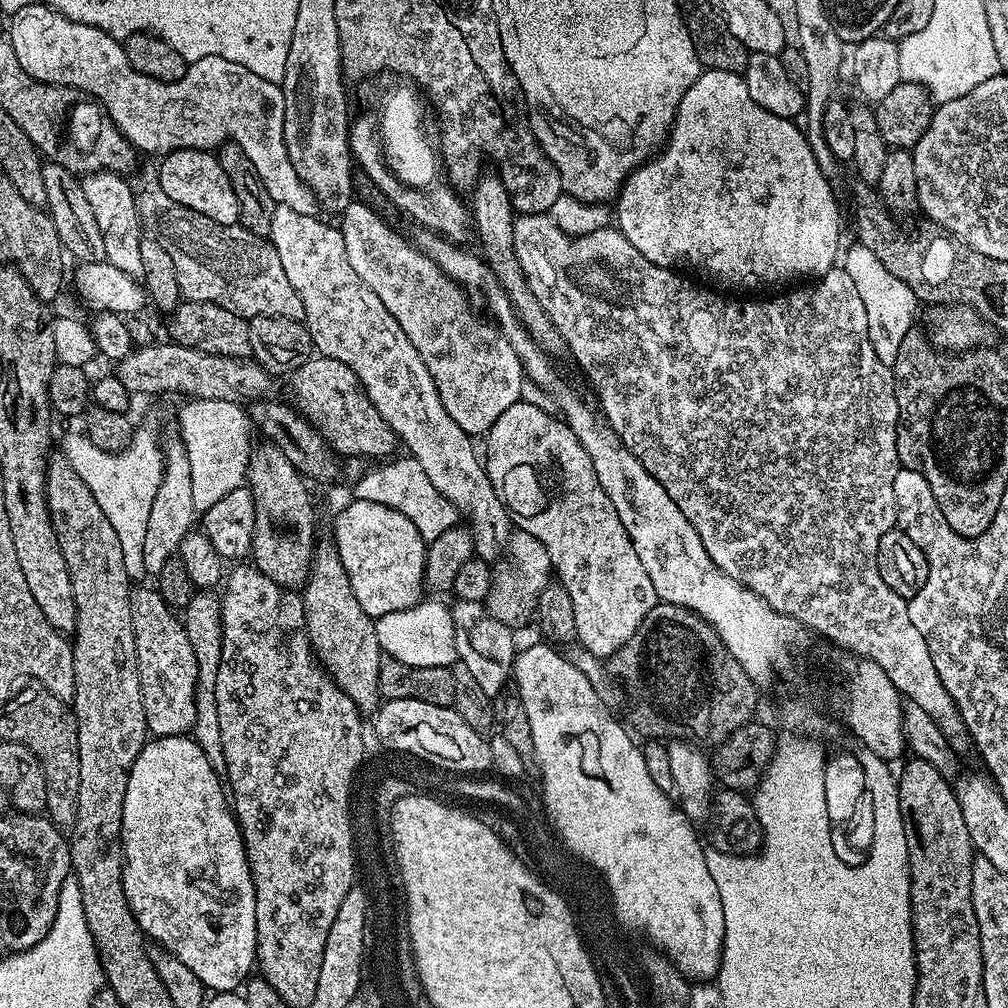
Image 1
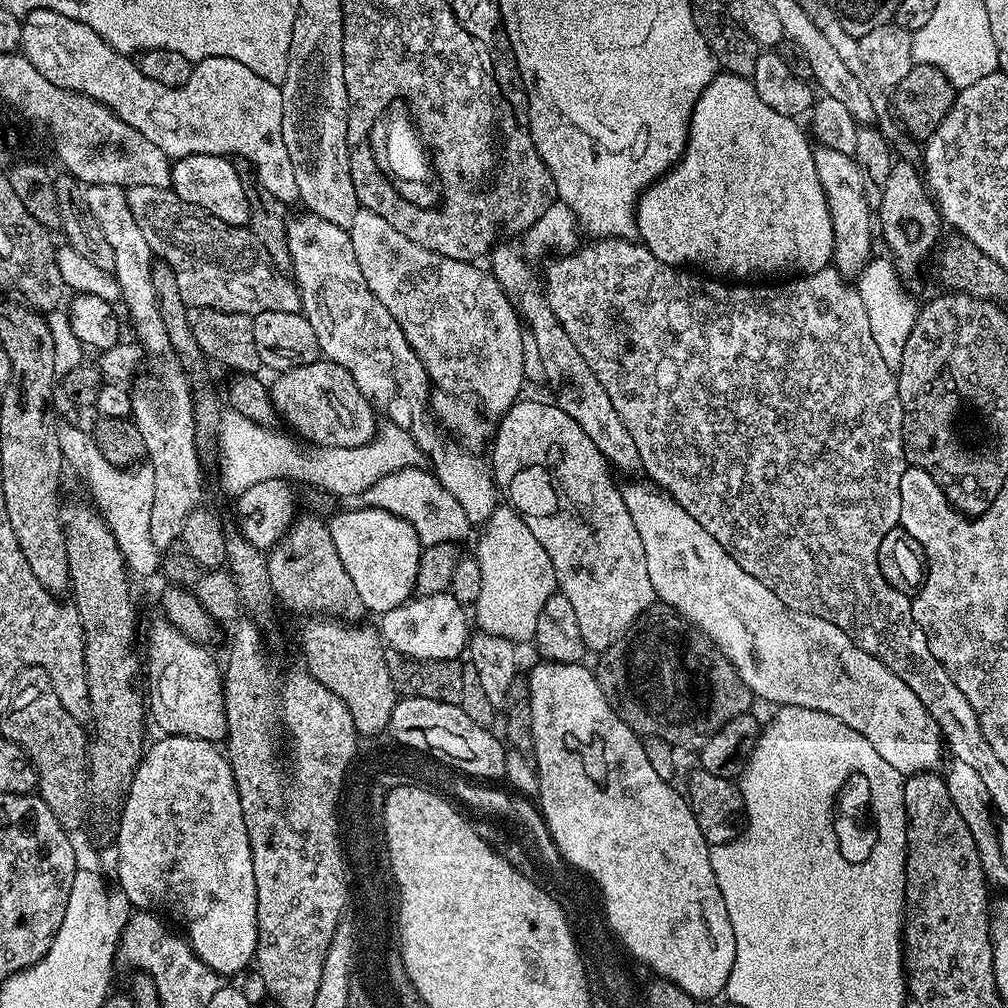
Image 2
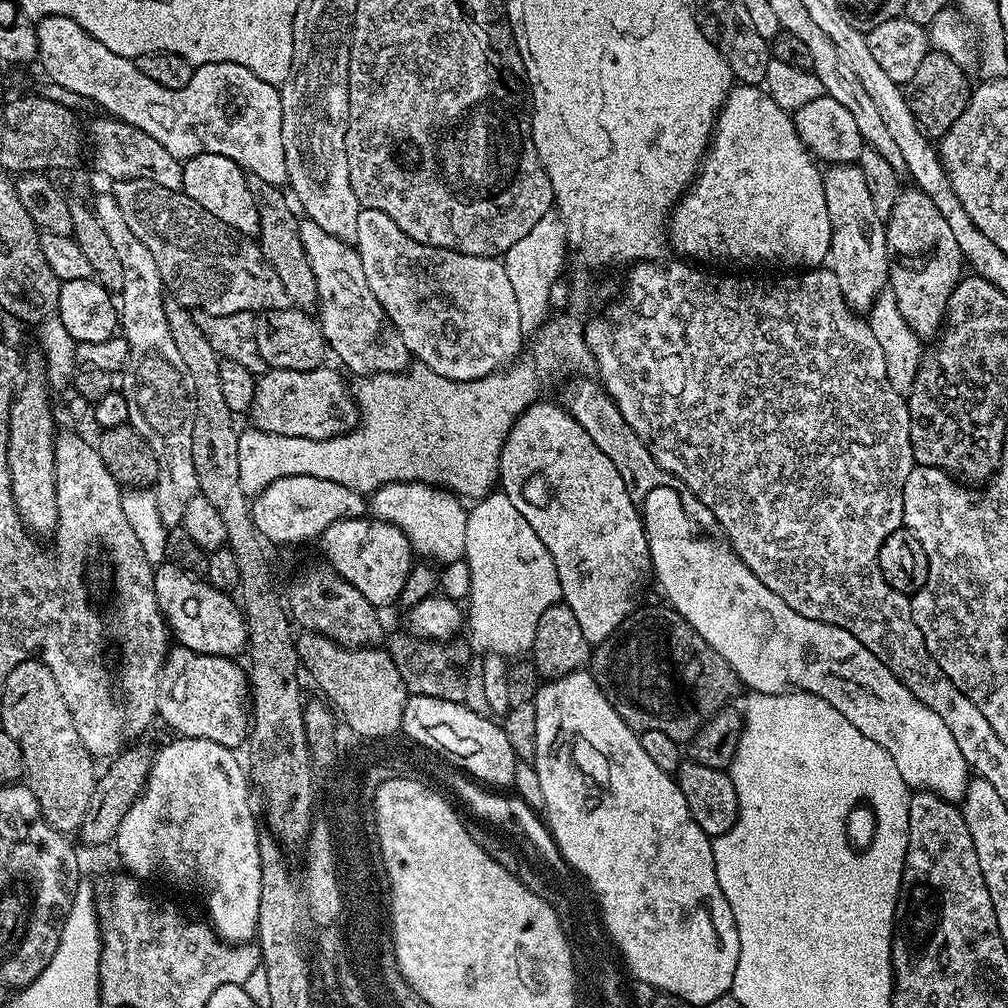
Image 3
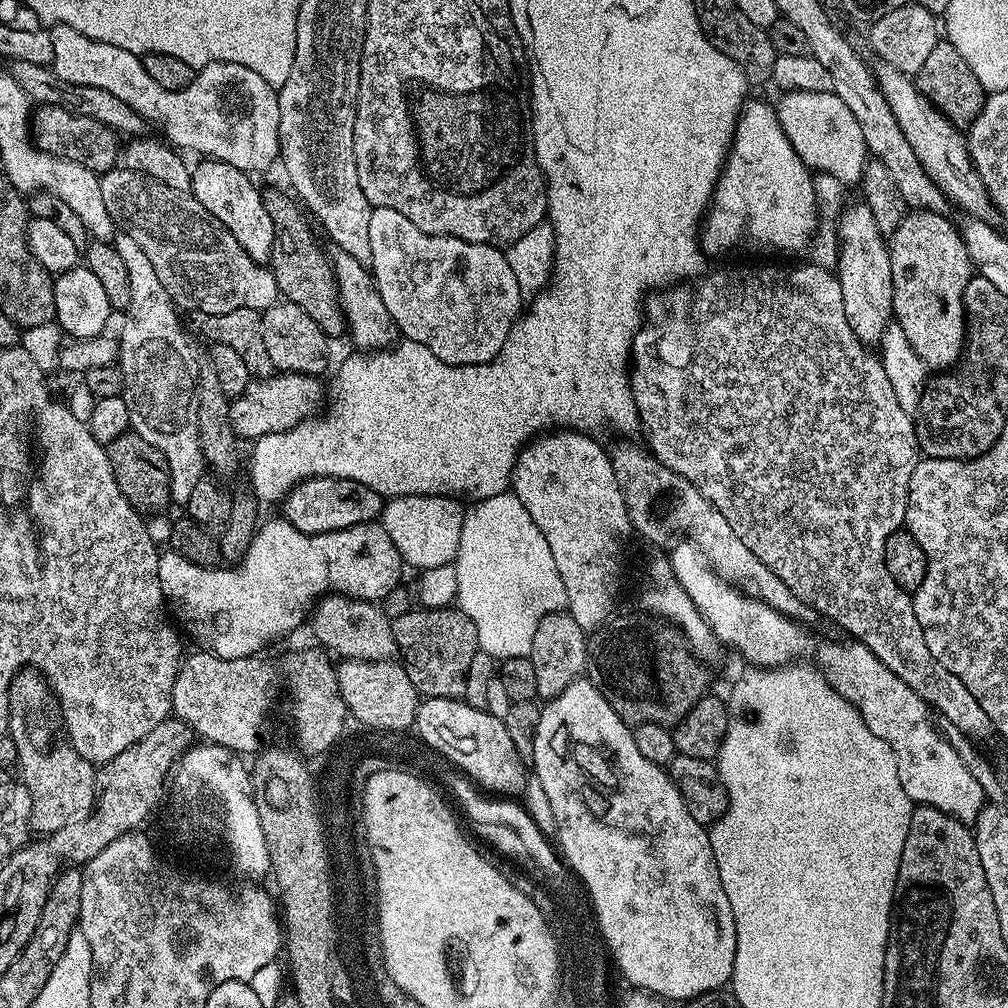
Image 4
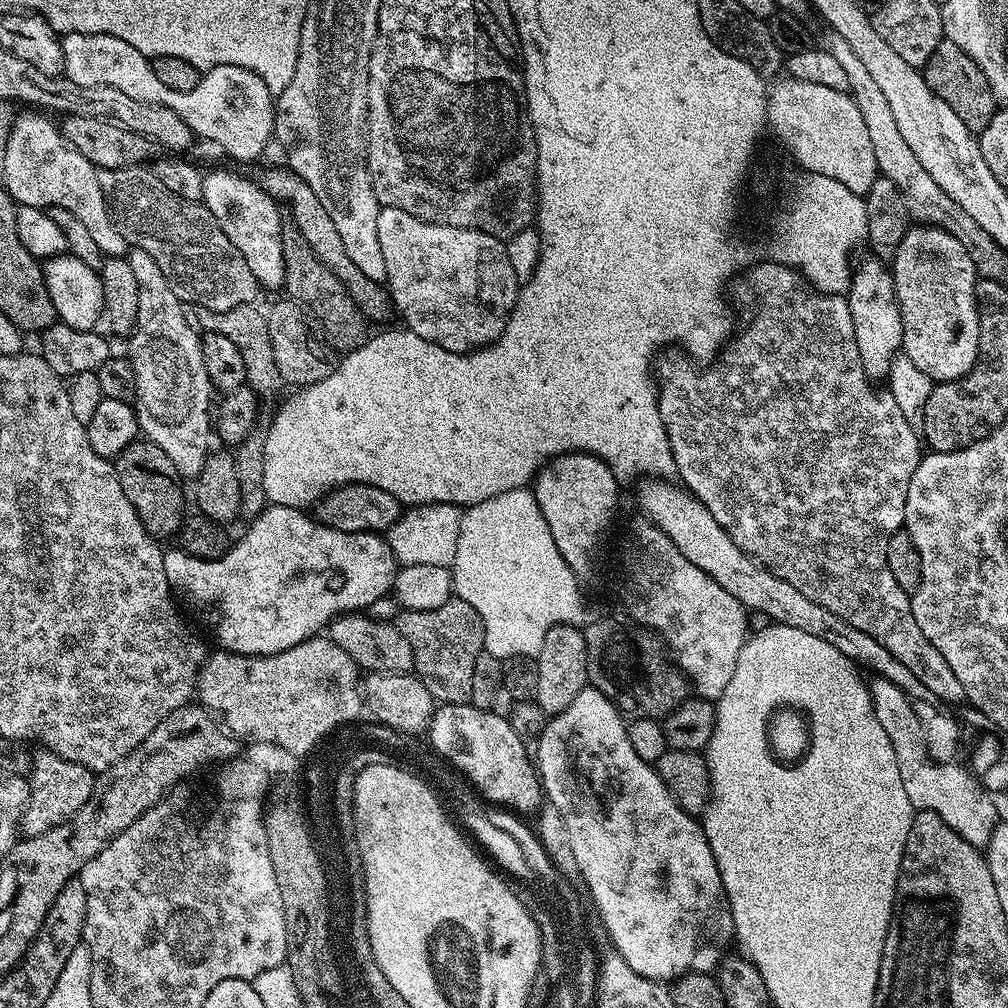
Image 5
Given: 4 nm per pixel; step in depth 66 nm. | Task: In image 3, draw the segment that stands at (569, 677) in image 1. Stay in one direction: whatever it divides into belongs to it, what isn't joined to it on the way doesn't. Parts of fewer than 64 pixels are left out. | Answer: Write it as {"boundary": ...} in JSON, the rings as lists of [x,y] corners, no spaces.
{"boundary":[[[581,670],[571,672],[565,676],[557,676],[541,683],[534,701],[536,705],[536,758],[534,767],[538,774],[538,783],[542,786],[543,819],[547,829],[558,846],[562,846],[563,852],[568,852],[568,860],[576,864],[576,868],[584,868],[587,876],[592,876],[594,890],[600,892],[602,901],[602,914],[608,915],[610,931],[616,932],[618,946],[624,948],[627,971],[633,972],[644,984],[652,988],[660,988],[661,993],[676,996],[689,1006],[707,1006],[714,1002],[714,998],[722,998],[729,995],[734,982],[734,970],[738,970],[738,954],[740,943],[738,942],[738,926],[734,922],[734,914],[730,910],[730,902],[726,902],[726,894],[722,894],[722,886],[718,886],[718,874],[714,870],[714,850],[712,840],[694,822],[690,814],[690,806],[686,806],[686,798],[682,798],[682,790],[676,785],[673,773],[664,772],[655,762],[648,757],[646,750],[642,750],[640,737],[632,731],[626,722],[610,706],[606,694],[598,686],[591,671]]]}

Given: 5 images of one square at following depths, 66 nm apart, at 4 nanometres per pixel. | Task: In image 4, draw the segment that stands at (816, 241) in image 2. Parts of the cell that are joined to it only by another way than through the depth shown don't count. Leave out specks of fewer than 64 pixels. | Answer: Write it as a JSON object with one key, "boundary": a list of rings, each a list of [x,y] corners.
{"boundary":[[[749,99],[740,111],[728,159],[720,171],[716,188],[712,191],[712,202],[702,221],[700,243],[705,253],[800,252],[817,235],[816,220],[818,205],[813,173],[804,165],[802,158],[798,158],[798,150],[790,146],[790,138],[786,138],[778,122],[775,107],[764,100]]]}

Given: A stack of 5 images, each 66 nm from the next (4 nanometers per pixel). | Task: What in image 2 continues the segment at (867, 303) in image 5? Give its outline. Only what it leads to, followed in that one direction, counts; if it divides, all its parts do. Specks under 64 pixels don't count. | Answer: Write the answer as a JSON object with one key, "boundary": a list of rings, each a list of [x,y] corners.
{"boundary":[[[812,144],[814,170],[822,182],[826,194],[826,206],[830,210],[830,222],[834,230],[832,264],[845,278],[859,277],[860,271],[873,259],[872,228],[874,232],[874,207],[867,201],[862,168],[856,165],[856,157],[838,150],[830,150],[825,144]]]}

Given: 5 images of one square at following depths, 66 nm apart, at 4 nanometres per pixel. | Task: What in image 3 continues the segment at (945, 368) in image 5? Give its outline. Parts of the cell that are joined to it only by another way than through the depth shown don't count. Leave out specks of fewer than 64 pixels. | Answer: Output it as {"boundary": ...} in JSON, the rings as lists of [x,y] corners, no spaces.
{"boundary":[[[909,187],[901,191],[886,221],[888,288],[898,302],[898,310],[902,310],[902,318],[906,318],[917,336],[935,337],[943,329],[948,299],[962,279],[966,263],[941,211],[926,193]]]}

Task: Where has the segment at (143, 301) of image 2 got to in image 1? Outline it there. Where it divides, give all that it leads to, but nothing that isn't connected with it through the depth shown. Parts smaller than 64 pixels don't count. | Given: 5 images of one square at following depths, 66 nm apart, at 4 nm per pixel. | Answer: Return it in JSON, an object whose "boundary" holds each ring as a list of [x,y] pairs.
{"boundary":[[[90,172],[81,179],[82,191],[98,221],[98,230],[102,230],[102,242],[106,242],[106,260],[110,266],[118,266],[126,274],[140,278],[142,270],[142,229],[138,206],[137,193],[127,184],[125,177],[118,172]]]}

